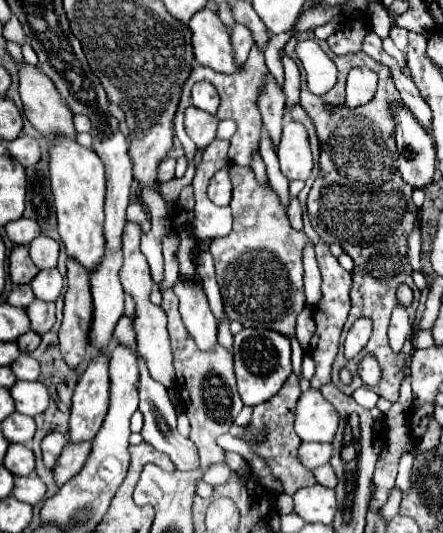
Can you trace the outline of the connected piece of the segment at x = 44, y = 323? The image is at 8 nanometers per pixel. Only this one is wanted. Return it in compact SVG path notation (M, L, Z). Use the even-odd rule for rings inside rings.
M33 300L25 308L29 320L31 320L31 330L37 334L45 334L53 328L55 324L55 302L43 302L43 300Z

